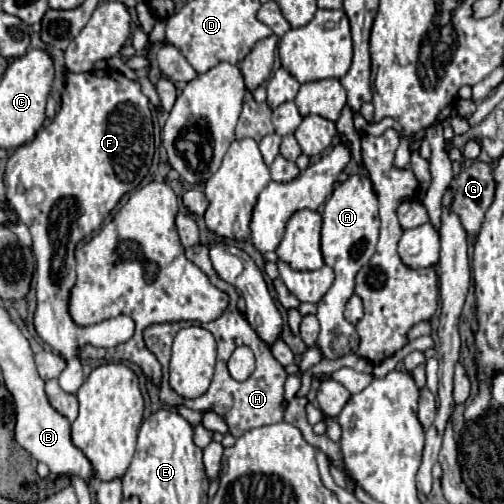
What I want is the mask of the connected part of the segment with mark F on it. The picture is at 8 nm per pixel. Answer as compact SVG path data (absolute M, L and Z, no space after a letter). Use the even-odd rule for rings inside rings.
M96 69L92 73L78 73L78 75L68 73L66 89L62 93L62 105L56 117L46 127L40 129L40 133L32 143L18 147L8 159L4 175L6 197L14 207L14 211L18 213L20 221L30 229L34 241L32 251L36 257L36 297L38 297L38 307L34 313L34 329L40 335L40 339L48 343L54 351L58 351L58 355L66 361L66 369L58 377L60 387L66 393L76 393L84 383L82 363L78 359L78 353L84 345L116 347L128 341L134 333L134 321L126 315L96 325L80 327L72 321L68 313L68 301L70 301L70 291L76 283L76 261L74 261L76 243L82 241L92 231L100 229L102 221L116 207L120 197L140 185L140 181L148 173L152 155L154 155L154 139L152 139L150 101L142 93L140 83L126 79L120 71ZM30 187L40 187L46 193L46 199L40 205L30 205L26 201L26 193Z

